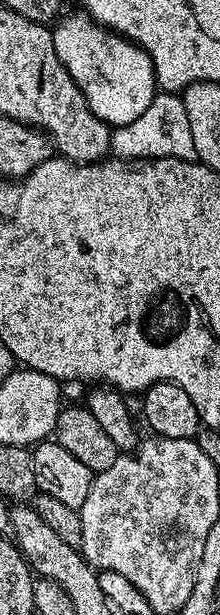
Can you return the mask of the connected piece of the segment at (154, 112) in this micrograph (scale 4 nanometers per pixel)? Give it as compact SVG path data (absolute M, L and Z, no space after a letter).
M161 92L154 96L151 106L147 106L147 110L143 110L135 122L127 122L112 129L109 147L112 155L119 160L194 159L194 139L191 138L190 123L182 97L172 92Z

